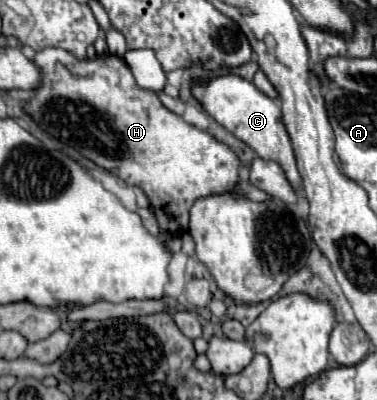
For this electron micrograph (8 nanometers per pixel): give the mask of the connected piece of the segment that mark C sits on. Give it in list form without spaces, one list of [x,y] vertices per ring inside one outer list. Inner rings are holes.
[[[221,75],[211,79],[195,79],[191,83],[193,97],[203,105],[203,109],[227,131],[231,131],[237,139],[247,143],[261,159],[277,161],[283,169],[287,179],[295,189],[299,189],[299,171],[295,165],[295,155],[291,149],[289,135],[281,121],[279,103],[267,95],[263,95],[251,81],[239,75]]]

